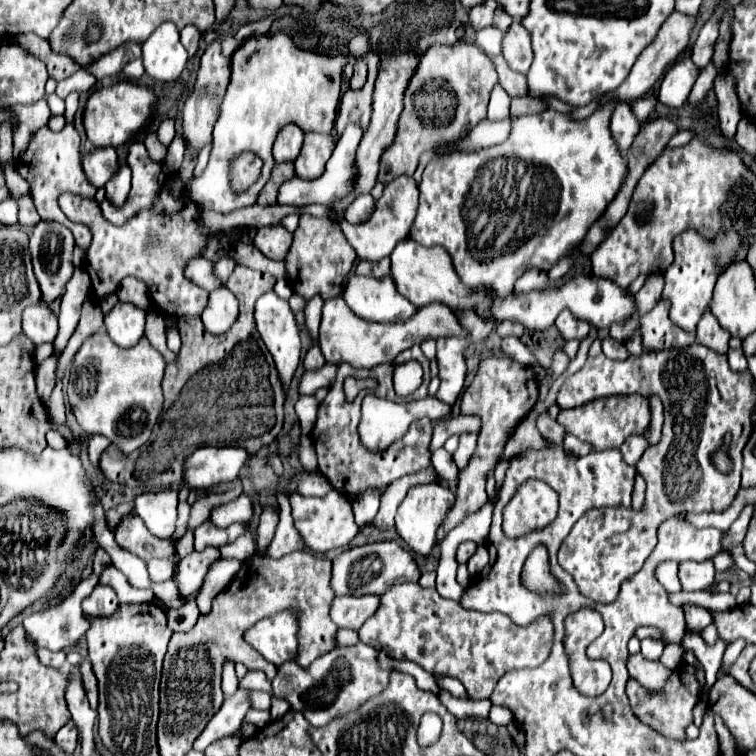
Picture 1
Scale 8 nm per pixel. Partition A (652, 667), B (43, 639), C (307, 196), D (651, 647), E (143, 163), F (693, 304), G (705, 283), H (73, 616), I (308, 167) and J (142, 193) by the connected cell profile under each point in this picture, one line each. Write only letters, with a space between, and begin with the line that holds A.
A
B H
C
D
E J
F G
I

